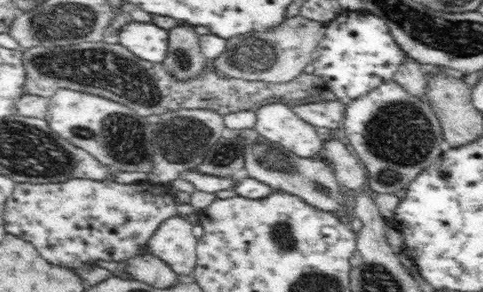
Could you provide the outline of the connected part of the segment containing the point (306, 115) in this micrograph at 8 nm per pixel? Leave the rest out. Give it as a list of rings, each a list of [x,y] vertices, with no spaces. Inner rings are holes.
[[[322,101],[295,106],[292,108],[292,112],[296,113],[299,119],[316,128],[324,127],[337,131],[343,125],[343,115],[346,109],[343,101]]]

